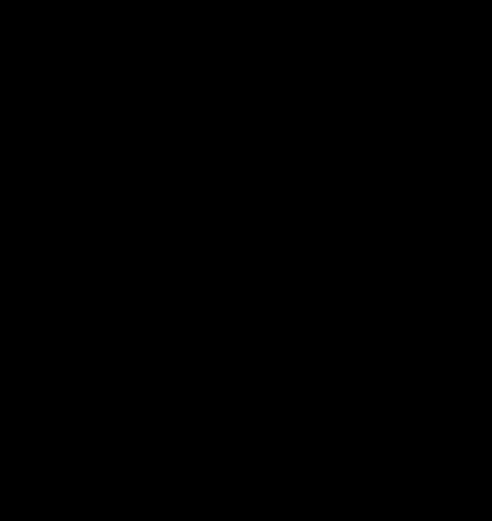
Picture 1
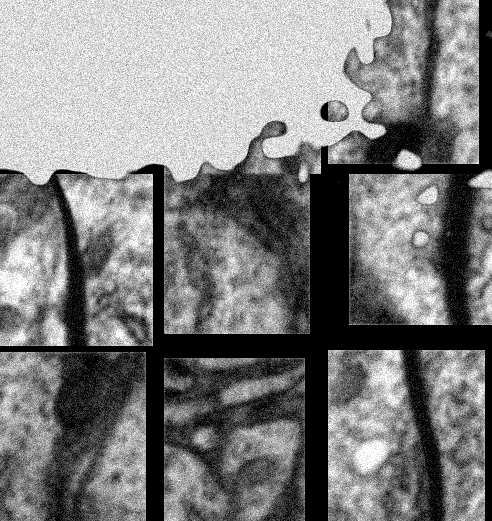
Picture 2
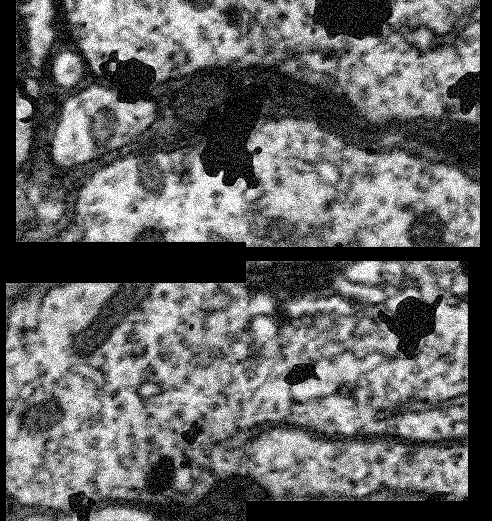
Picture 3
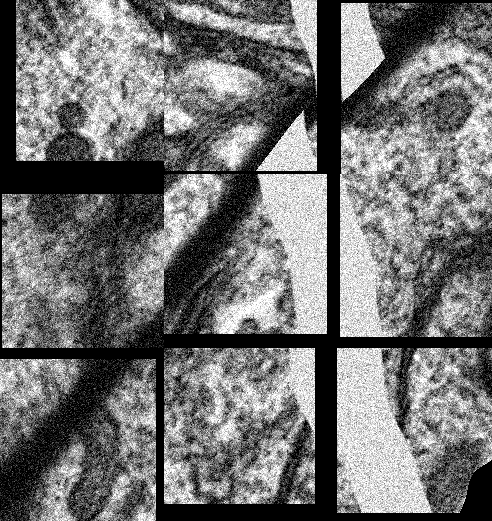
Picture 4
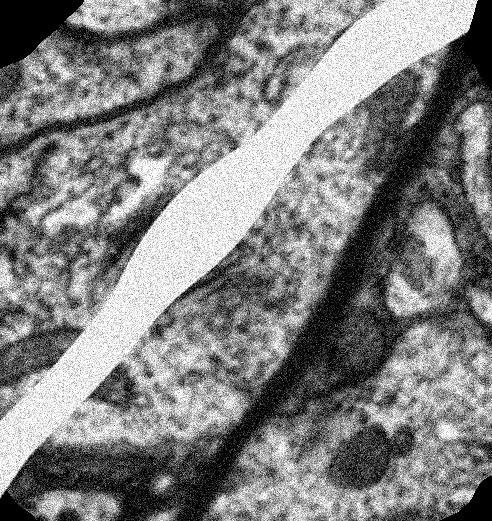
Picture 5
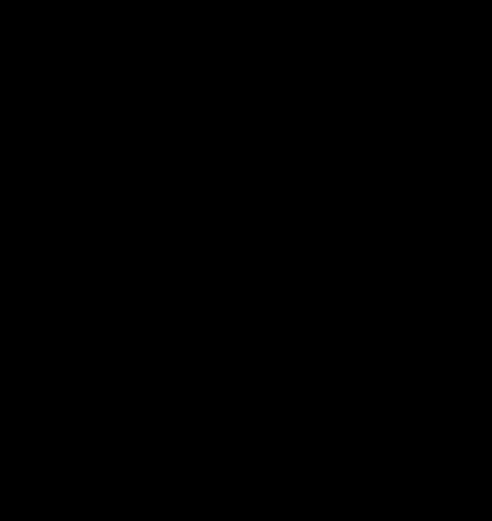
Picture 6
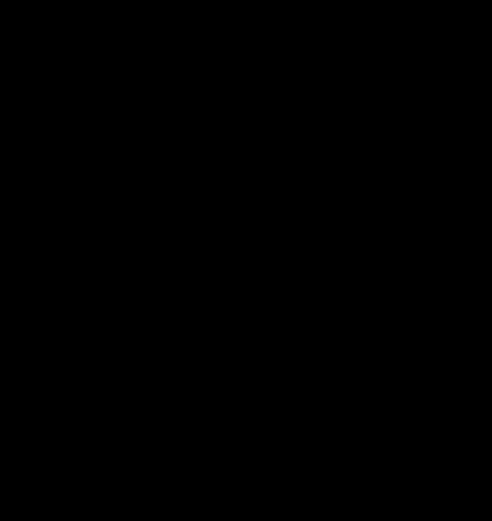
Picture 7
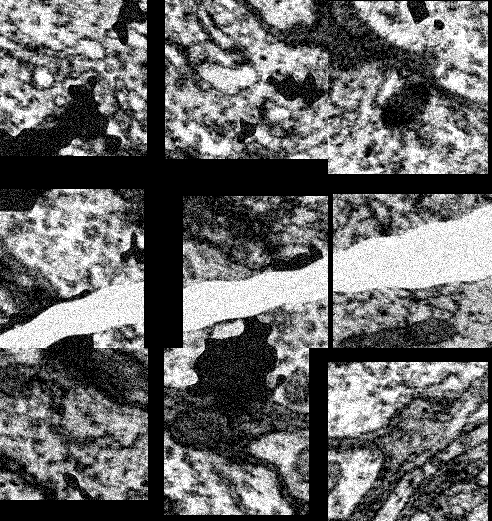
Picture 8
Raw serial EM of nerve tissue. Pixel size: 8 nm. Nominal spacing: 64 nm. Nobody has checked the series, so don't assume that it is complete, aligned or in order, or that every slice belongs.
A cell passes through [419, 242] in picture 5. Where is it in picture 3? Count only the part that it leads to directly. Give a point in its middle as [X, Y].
[100, 119]

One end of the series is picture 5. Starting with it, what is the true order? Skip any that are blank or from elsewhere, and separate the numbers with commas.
5, 4, 3, 8, 2

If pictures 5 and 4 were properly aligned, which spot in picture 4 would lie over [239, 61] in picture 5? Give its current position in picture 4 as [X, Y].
[452, 221]

